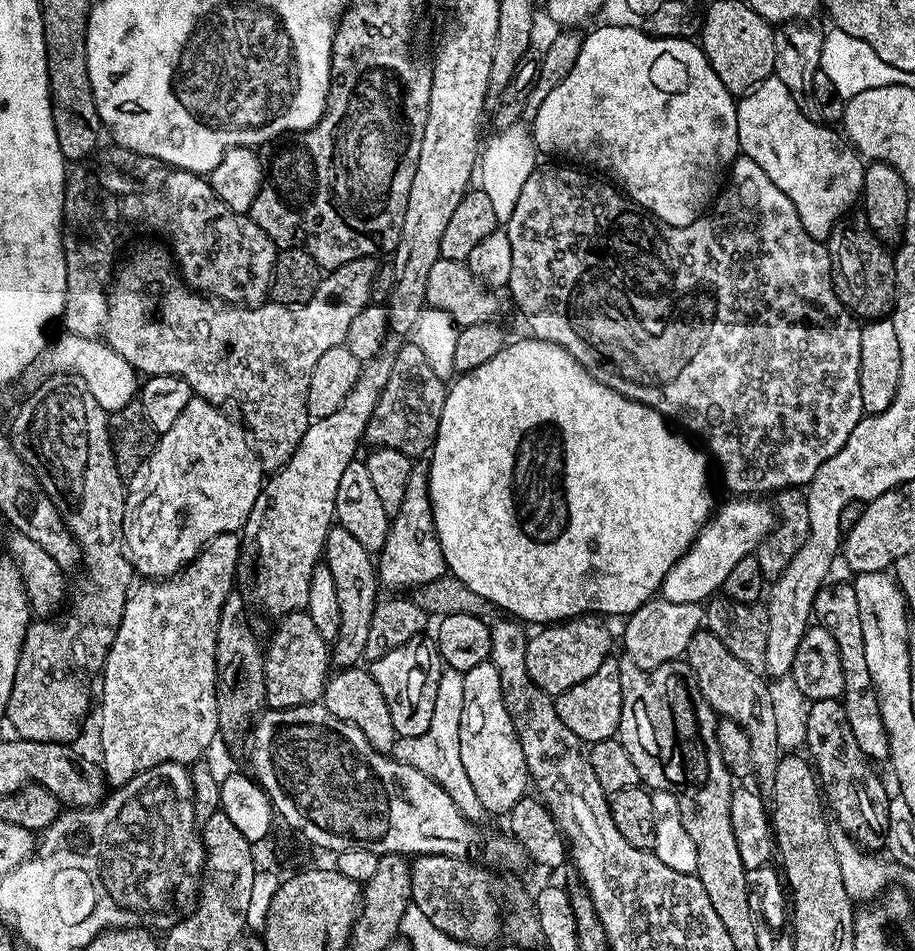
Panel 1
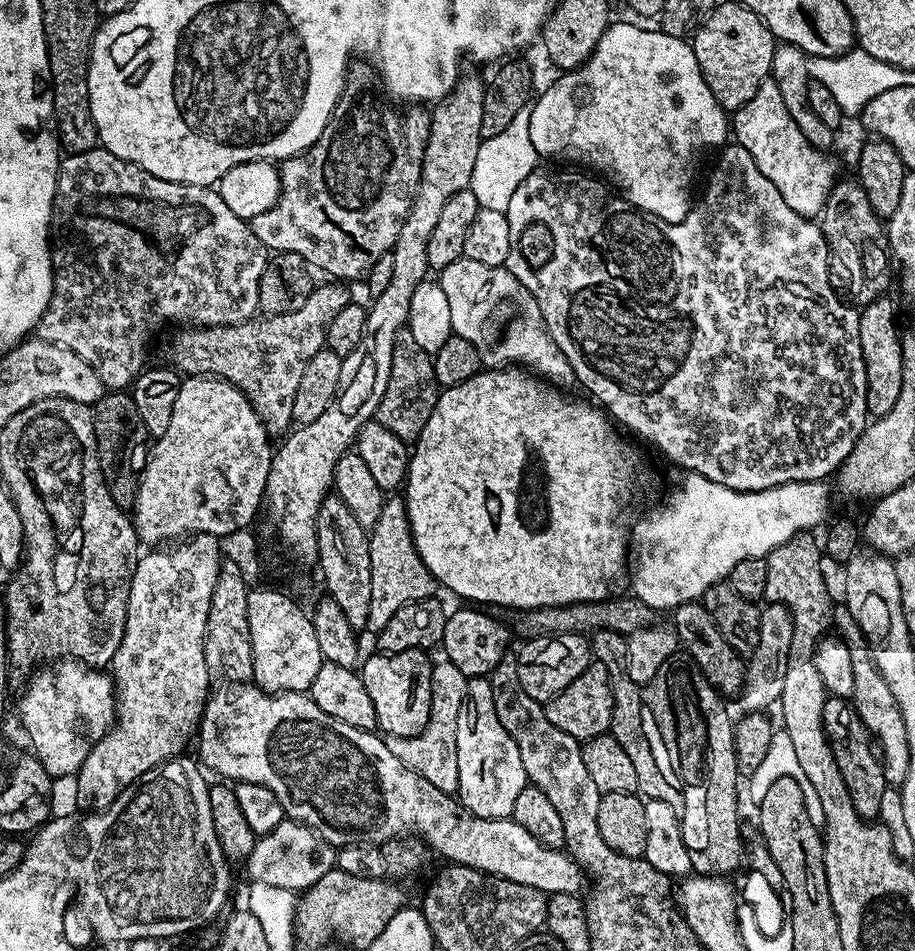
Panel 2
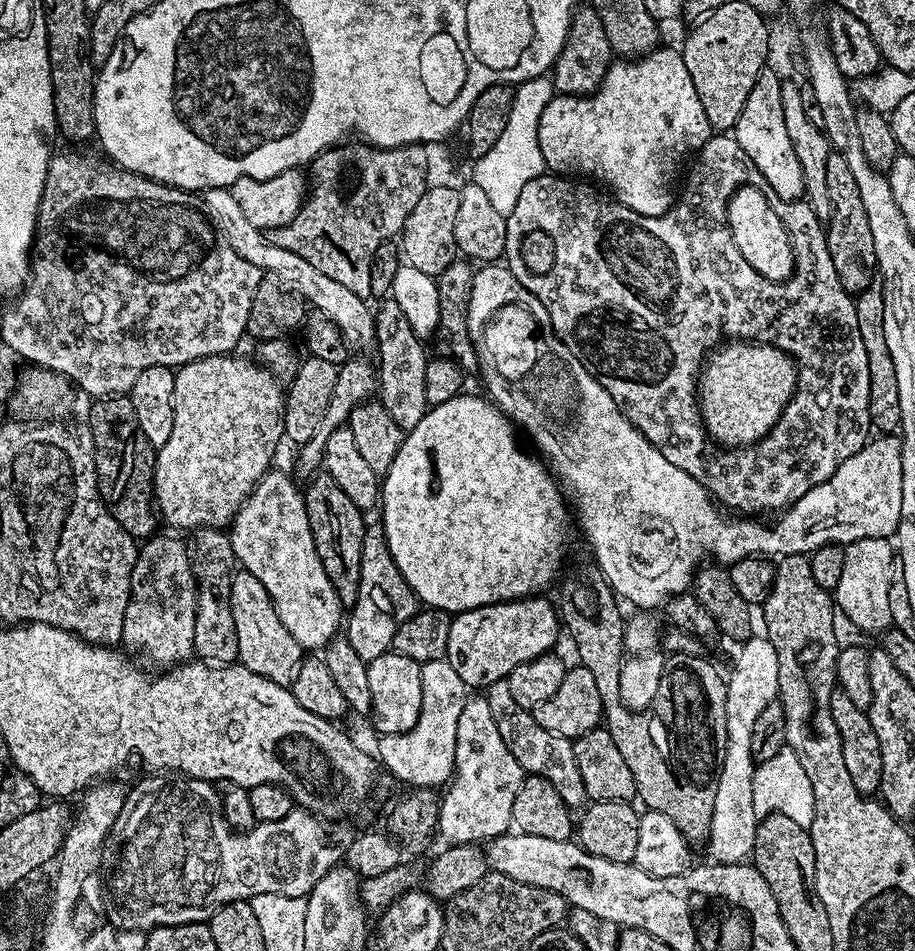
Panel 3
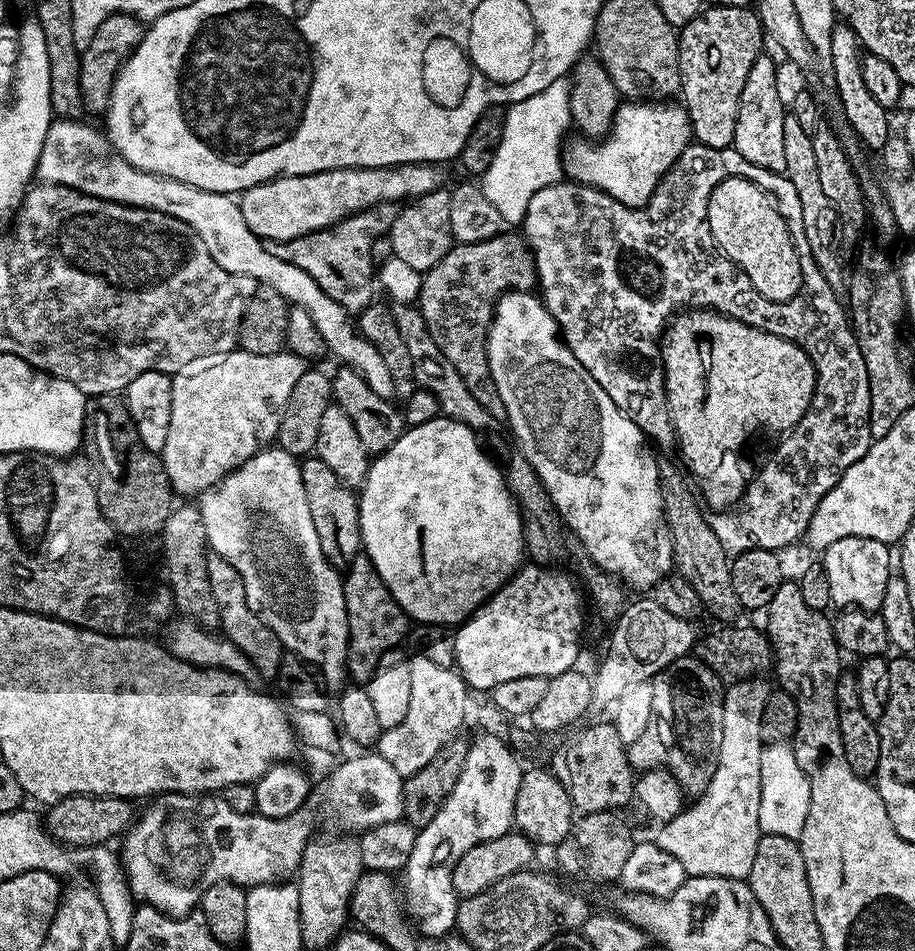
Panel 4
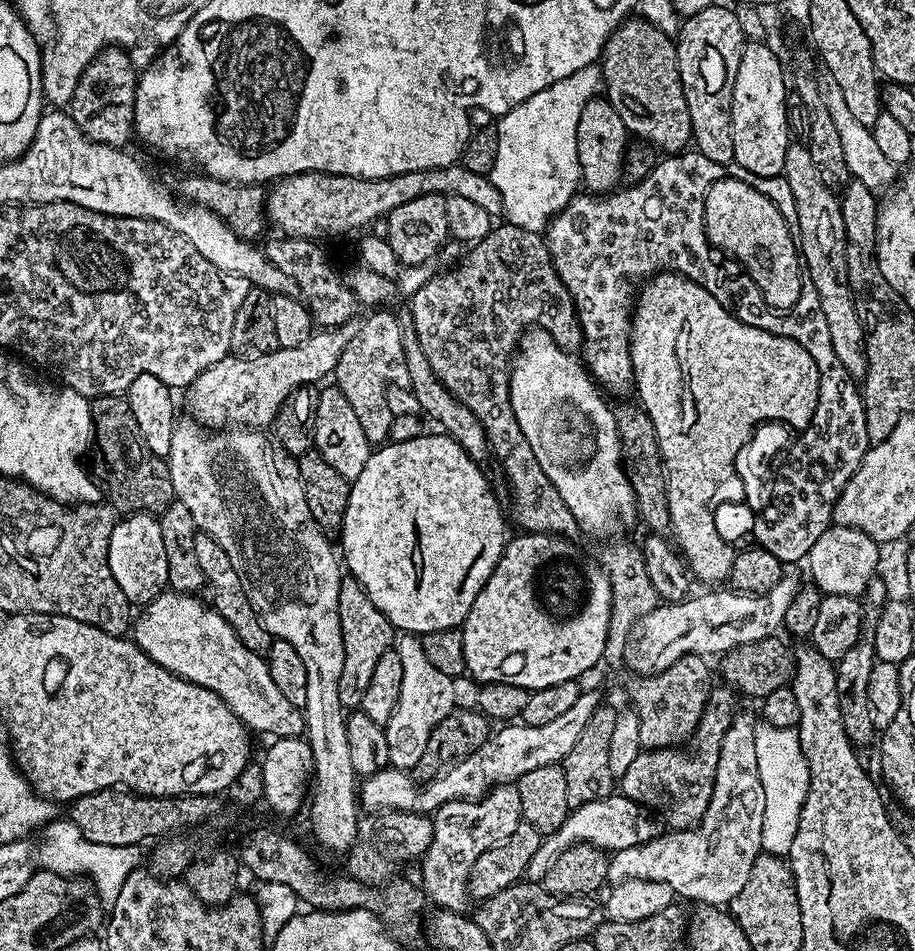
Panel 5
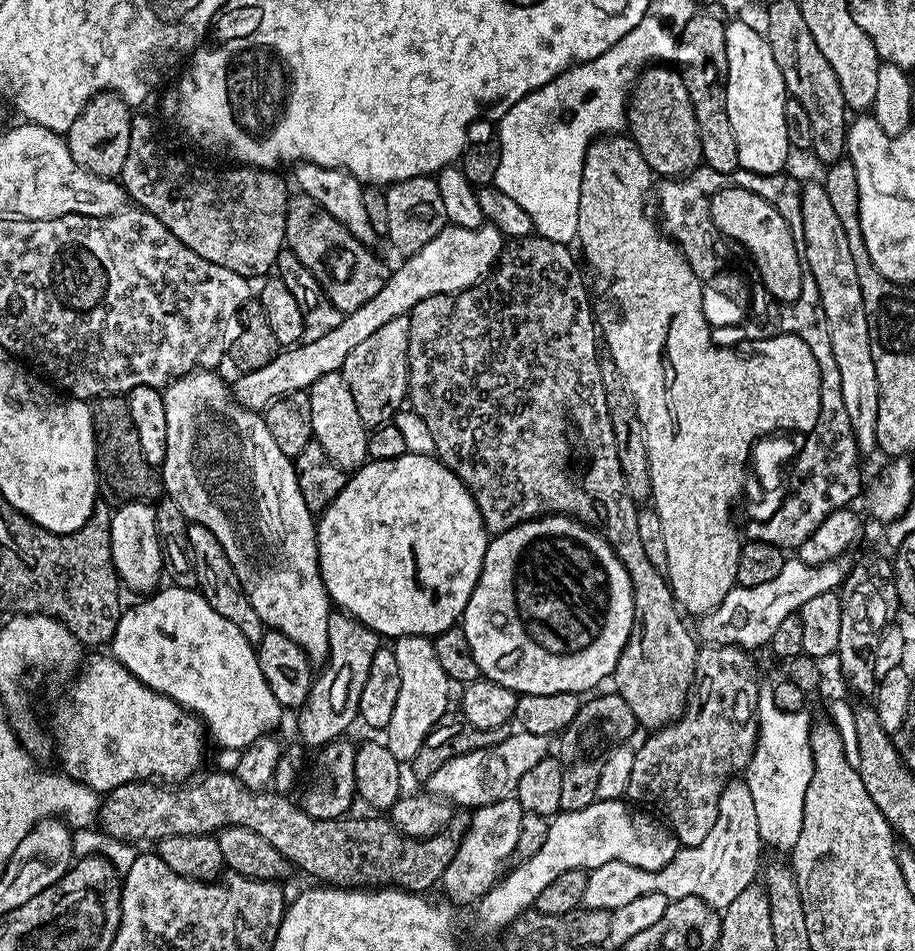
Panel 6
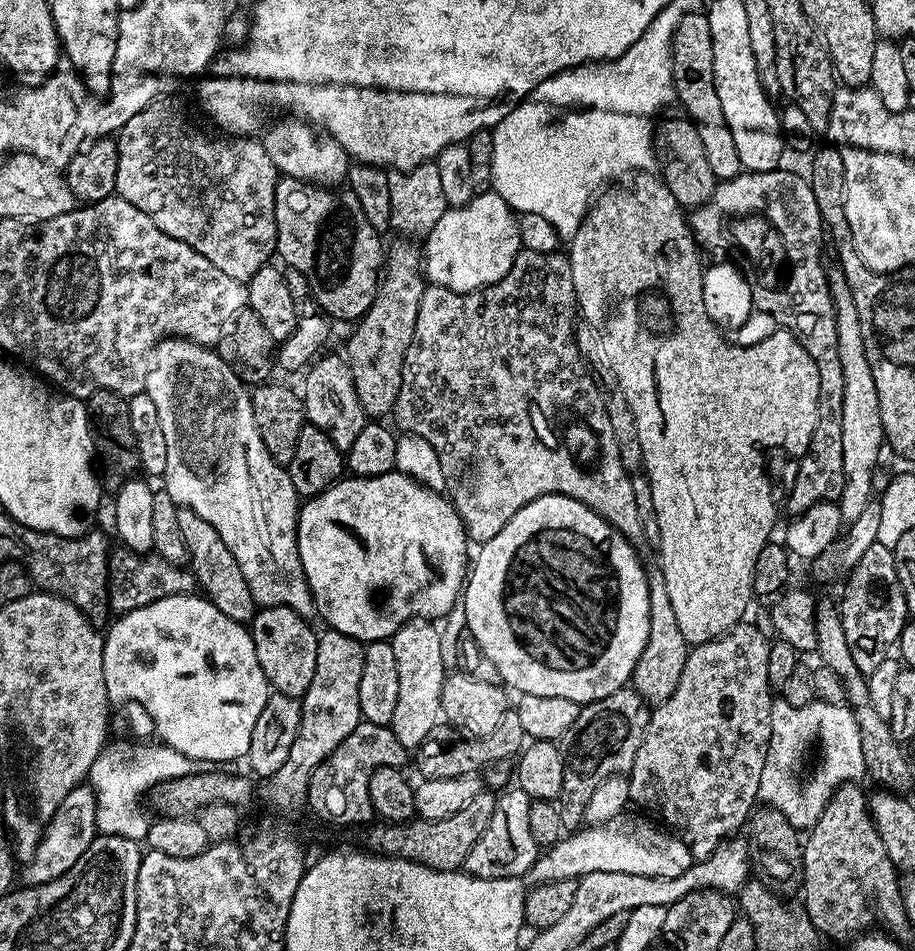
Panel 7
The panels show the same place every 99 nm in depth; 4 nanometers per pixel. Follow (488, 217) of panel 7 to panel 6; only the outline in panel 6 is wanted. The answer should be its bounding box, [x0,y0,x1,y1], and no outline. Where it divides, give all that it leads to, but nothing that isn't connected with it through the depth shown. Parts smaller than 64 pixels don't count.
[234,222,506,410]

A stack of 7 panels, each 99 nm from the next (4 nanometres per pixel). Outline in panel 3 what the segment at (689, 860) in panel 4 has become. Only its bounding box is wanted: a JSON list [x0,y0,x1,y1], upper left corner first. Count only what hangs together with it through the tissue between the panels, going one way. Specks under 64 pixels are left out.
[706,635,780,864]

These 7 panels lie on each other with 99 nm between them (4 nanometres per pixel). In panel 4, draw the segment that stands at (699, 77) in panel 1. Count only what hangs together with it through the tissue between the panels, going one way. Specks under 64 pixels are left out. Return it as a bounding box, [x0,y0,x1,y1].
[562,102,693,208]

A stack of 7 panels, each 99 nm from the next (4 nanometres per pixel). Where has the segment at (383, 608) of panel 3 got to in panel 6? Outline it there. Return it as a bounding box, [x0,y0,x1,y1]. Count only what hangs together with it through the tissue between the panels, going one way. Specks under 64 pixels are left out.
[299,610,382,746]

